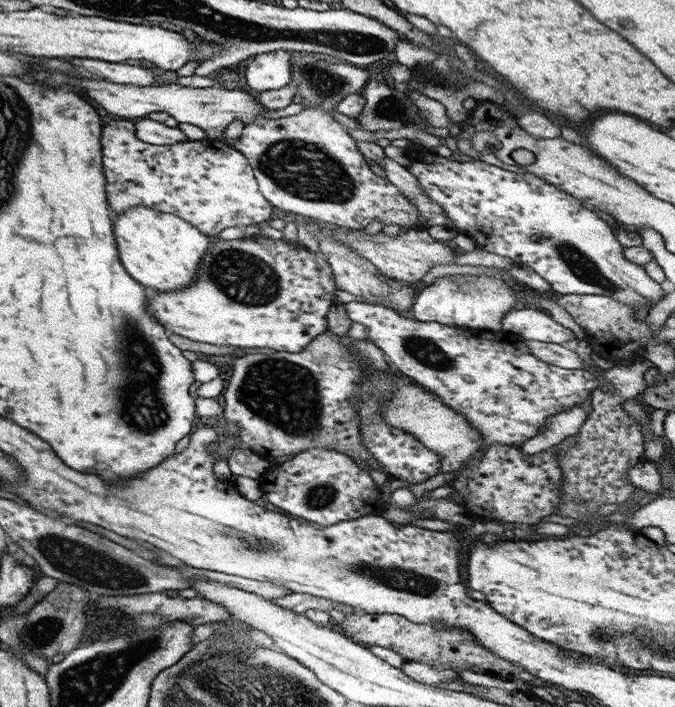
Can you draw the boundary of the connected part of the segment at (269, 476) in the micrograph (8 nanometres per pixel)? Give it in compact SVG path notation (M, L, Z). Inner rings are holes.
M309 448L289 460L281 460L276 464L271 462L259 475L257 482L269 504L321 527L362 516L381 516L386 505L381 499L381 489L373 482L371 475L349 456L333 450Z

